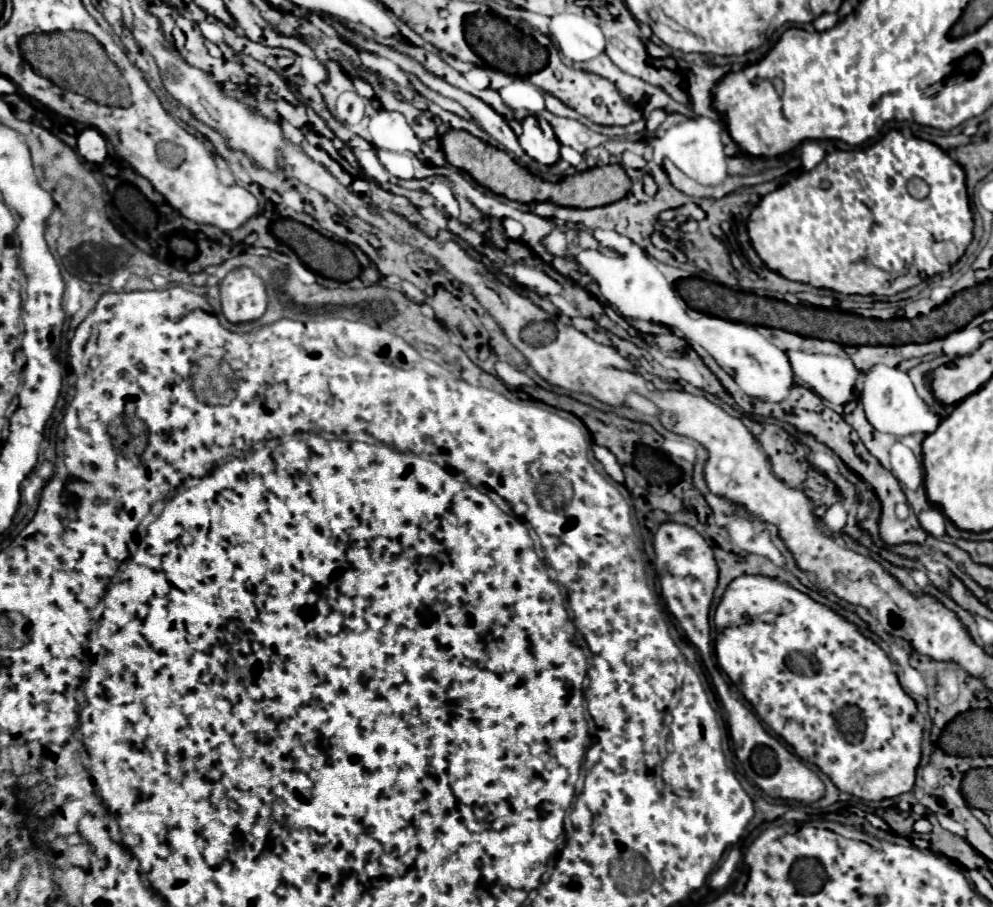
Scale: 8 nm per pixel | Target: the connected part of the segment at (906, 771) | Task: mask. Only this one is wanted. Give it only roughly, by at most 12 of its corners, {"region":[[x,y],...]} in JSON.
{"region":[[740,576],[716,658],[842,792],[910,792],[894,664],[780,580]]}

